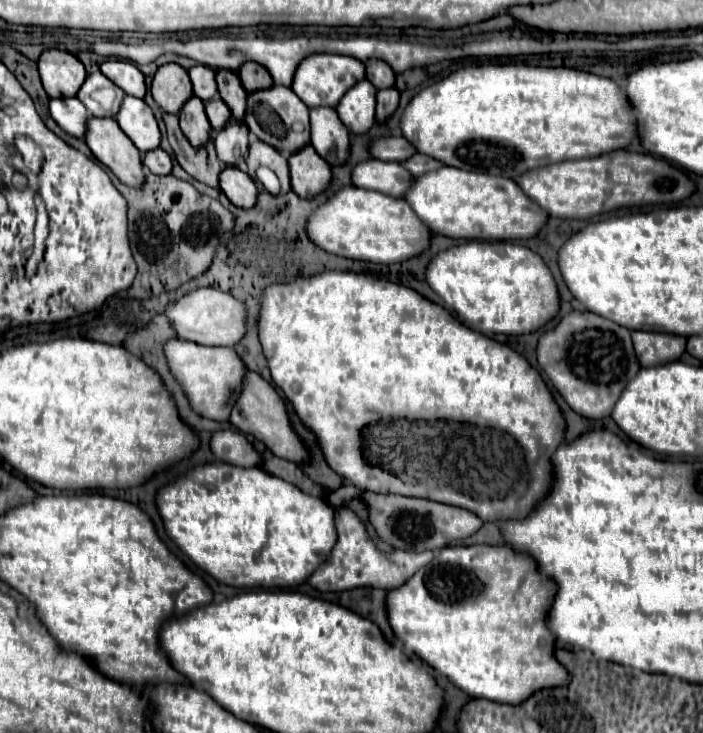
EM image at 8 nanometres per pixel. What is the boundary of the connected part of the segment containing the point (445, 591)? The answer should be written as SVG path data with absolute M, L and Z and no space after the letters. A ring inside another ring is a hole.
M448 546L442 548L436 558L430 562L430 566L422 566L422 570L418 570L410 580L406 580L406 584L388 590L386 592L386 616L388 616L388 624L394 632L394 636L404 644L404 648L412 654L416 654L422 662L426 662L428 666L432 666L436 672L444 674L456 688L460 688L462 692L466 692L472 698L486 698L492 702L504 702L504 704L520 704L522 698L526 700L532 692L540 690L540 688L550 688L550 686L562 686L568 680L566 670L556 662L554 658L554 638L550 634L550 630L546 628L544 616L546 610L550 608L550 600L554 600L554 584L542 576L538 576L536 572L536 564L532 560L528 560L524 554L512 552L506 546Z

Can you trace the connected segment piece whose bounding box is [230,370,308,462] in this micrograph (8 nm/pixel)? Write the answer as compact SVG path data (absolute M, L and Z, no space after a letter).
M246 370L244 380L242 380L242 390L240 396L236 398L232 412L230 412L230 422L244 434L254 436L256 440L264 442L276 456L282 456L290 462L302 462L308 460L308 452L304 450L300 438L292 432L292 426L288 422L288 414L284 408L284 402L276 394L276 390L264 382L256 372Z

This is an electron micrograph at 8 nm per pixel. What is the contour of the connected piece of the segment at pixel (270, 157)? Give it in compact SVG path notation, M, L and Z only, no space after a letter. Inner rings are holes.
M256 136L250 138L250 148L248 148L248 156L246 156L246 166L248 166L248 174L254 178L254 170L264 164L268 166L270 170L276 172L278 180L280 180L280 186L282 186L282 192L288 192L290 190L290 176L288 176L288 162L286 158L270 144L258 140Z

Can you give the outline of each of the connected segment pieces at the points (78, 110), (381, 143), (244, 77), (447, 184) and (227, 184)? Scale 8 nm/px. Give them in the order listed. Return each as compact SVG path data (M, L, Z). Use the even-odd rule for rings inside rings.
M50 98L48 106L50 106L50 116L64 132L76 138L84 138L88 112L86 108L82 108L82 102L78 98L58 98L58 100Z
M386 136L386 138L378 138L370 142L370 154L378 160L406 160L414 154L414 146L410 142L406 142L402 136Z
M244 62L238 70L240 82L244 88L248 88L248 92L260 90L260 88L268 88L272 86L272 76L264 66L258 66L256 62Z
M442 166L436 172L418 176L404 194L404 200L416 212L416 216L434 234L468 240L514 240L532 238L538 234L548 214L536 208L526 196L522 196L518 184L512 178L498 178L490 174L466 172L452 166Z
M224 166L218 174L220 190L228 196L234 206L252 208L256 202L256 186L254 180L236 166Z

